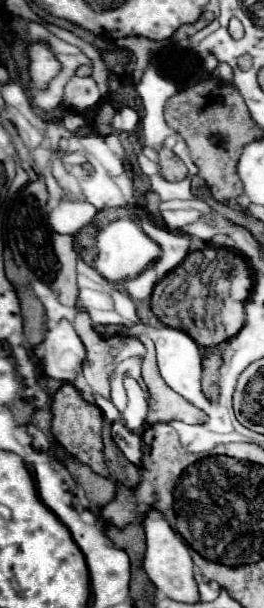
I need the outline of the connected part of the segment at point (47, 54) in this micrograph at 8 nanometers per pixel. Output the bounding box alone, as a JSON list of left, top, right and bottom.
[29,43,61,89]

